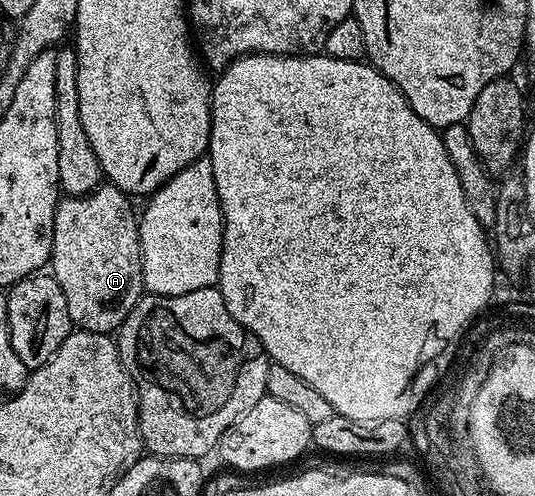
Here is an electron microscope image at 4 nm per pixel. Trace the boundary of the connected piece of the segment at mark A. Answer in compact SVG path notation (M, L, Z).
M103 183L90 195L64 196L55 212L49 269L65 295L65 303L69 303L72 326L78 327L82 332L114 334L122 327L124 319L129 311L133 311L140 297L144 296L139 222L137 213L131 210L131 201L132 198L122 193L116 185Z

